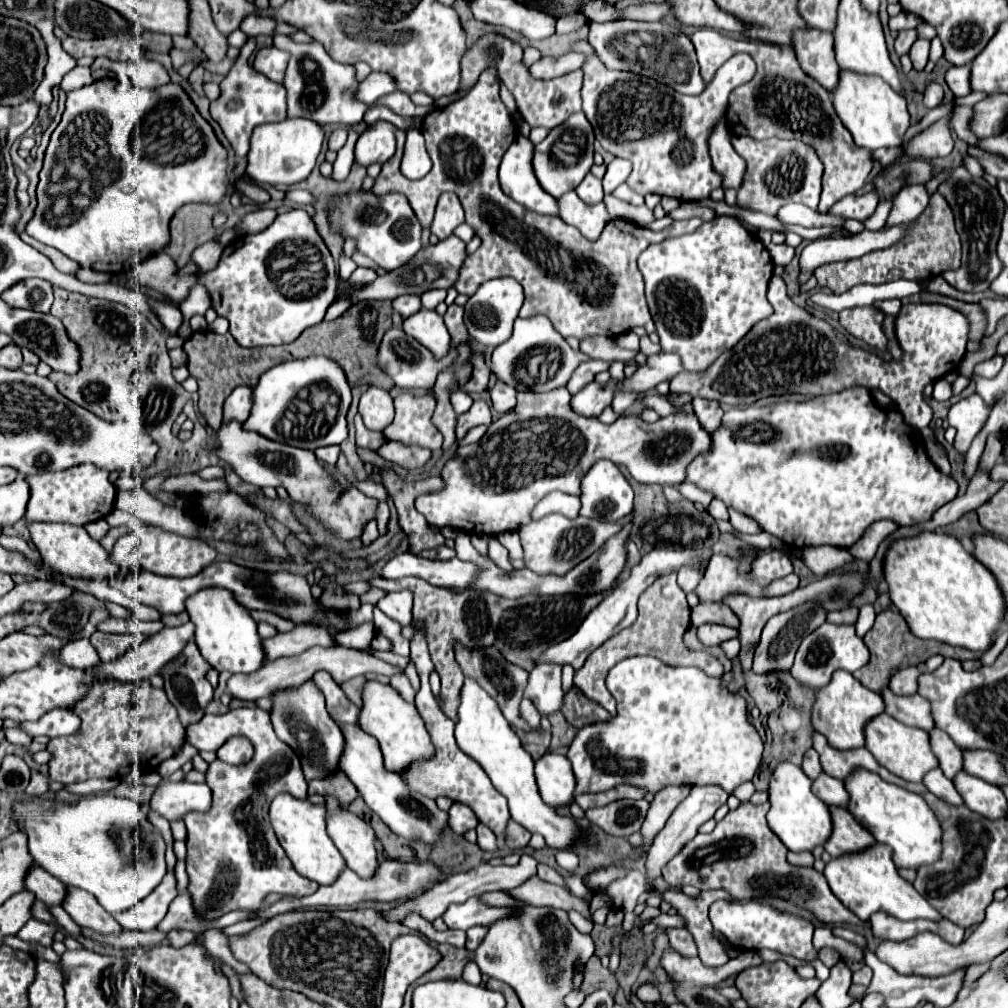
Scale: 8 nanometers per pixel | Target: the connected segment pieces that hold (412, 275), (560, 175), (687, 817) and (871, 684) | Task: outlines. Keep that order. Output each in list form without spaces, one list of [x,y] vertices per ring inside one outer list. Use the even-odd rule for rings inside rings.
[[[450,235],[448,239],[444,239],[444,241],[436,243],[436,245],[420,249],[404,267],[400,267],[396,271],[390,271],[384,277],[378,277],[368,287],[358,289],[354,293],[354,299],[356,299],[354,303],[372,301],[372,299],[396,299],[396,297],[406,295],[406,293],[422,295],[424,291],[428,291],[428,287],[430,289],[450,289],[450,287],[454,287],[454,283],[456,283],[456,279],[460,275],[460,269],[462,269],[466,259],[468,259],[466,243],[462,239],[458,239],[456,235]]]
[[[574,113],[568,121],[554,127],[548,137],[534,147],[532,163],[536,179],[552,197],[560,199],[560,195],[576,189],[576,185],[580,185],[584,175],[594,165],[594,131],[588,119],[582,113]]]
[[[704,785],[704,787],[692,787],[690,795],[684,799],[684,803],[680,803],[676,807],[676,811],[670,815],[666,827],[656,835],[652,847],[650,847],[650,853],[648,853],[648,861],[646,861],[646,867],[648,867],[648,881],[652,881],[654,877],[660,875],[660,869],[688,843],[688,839],[692,839],[692,835],[698,833],[698,827],[712,819],[716,809],[722,807],[728,799],[728,793],[722,789],[722,787],[716,787],[716,785]]]
[[[886,609],[882,613],[878,613],[876,617],[876,623],[874,627],[864,635],[864,643],[866,647],[870,649],[870,663],[864,665],[862,669],[858,669],[854,673],[854,677],[866,685],[868,689],[876,691],[876,693],[882,693],[886,687],[888,687],[888,681],[890,677],[906,663],[908,657],[918,657],[918,663],[924,663],[928,657],[932,655],[942,655],[942,657],[952,657],[952,659],[958,659],[958,661],[964,661],[964,659],[978,659],[980,653],[974,653],[974,651],[968,651],[964,647],[952,647],[952,645],[946,645],[946,643],[940,643],[940,641],[922,641],[922,639],[916,639],[904,617],[898,613],[898,611],[892,611],[892,609]]]

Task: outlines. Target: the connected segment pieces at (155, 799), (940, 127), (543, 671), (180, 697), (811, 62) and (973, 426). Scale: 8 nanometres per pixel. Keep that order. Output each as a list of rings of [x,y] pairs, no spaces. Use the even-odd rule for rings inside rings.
[[[160,783],[152,795],[150,809],[168,821],[178,821],[188,811],[204,813],[212,807],[212,793],[206,783]]]
[[[952,113],[944,115],[936,123],[932,123],[928,129],[912,137],[904,147],[902,153],[910,159],[936,159],[936,157],[948,157],[954,149],[954,137],[950,129],[950,117]]]
[[[540,665],[530,671],[524,697],[534,703],[542,717],[550,717],[562,711],[564,691],[562,691],[562,667],[560,665]]]
[[[194,641],[186,645],[182,655],[186,655],[188,661],[182,669],[168,669],[164,673],[164,691],[170,703],[178,709],[180,723],[190,727],[206,715],[206,707],[214,699],[214,689],[204,679],[210,667]]]
[[[804,29],[794,31],[792,47],[802,69],[814,77],[820,85],[828,91],[834,91],[836,83],[840,81],[840,67],[834,57],[834,39],[832,33],[818,31],[818,29]]]
[[[972,393],[970,397],[960,399],[950,407],[948,423],[958,429],[954,439],[954,447],[958,453],[968,453],[974,437],[984,429],[990,411],[992,405],[984,403],[984,399],[978,393]]]

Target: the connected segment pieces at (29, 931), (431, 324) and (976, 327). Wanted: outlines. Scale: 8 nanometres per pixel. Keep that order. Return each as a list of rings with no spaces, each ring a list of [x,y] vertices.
[[[30,919],[18,931],[18,937],[22,941],[30,941],[30,943],[40,943],[44,947],[52,947],[56,931],[58,931],[58,925],[56,923],[44,923],[44,921],[38,921],[38,919]]]
[[[420,309],[412,317],[404,319],[404,331],[420,341],[434,353],[436,359],[446,357],[452,347],[452,337],[444,325],[444,319],[430,309]]]
[[[933,294],[933,302],[952,307],[952,309],[956,309],[962,315],[968,317],[968,321],[970,321],[970,341],[980,341],[983,338],[986,328],[986,315],[984,315],[984,309],[980,307],[980,303],[962,303],[962,301],[948,299],[948,297],[940,294]]]

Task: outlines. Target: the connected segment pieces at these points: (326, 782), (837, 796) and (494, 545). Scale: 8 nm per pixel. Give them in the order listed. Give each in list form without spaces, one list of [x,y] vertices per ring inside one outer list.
[[[336,773],[328,779],[316,779],[316,781],[310,781],[308,783],[308,793],[310,795],[332,795],[340,801],[342,807],[348,807],[356,797],[358,797],[358,791],[356,787],[350,783],[350,779],[344,775],[344,773]]]
[[[826,773],[820,775],[818,779],[814,779],[812,791],[826,805],[834,805],[834,807],[846,807],[848,805],[848,791],[844,789],[844,781],[828,777]]]
[[[491,537],[489,541],[488,556],[497,566],[505,571],[511,571],[514,569],[509,562],[507,549],[503,548],[500,542],[494,537]]]

